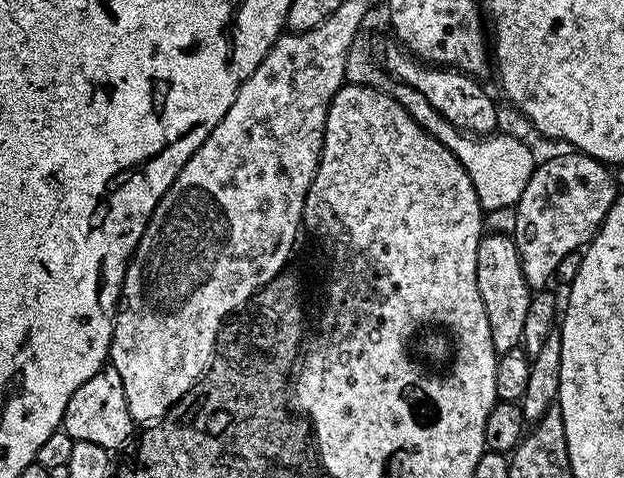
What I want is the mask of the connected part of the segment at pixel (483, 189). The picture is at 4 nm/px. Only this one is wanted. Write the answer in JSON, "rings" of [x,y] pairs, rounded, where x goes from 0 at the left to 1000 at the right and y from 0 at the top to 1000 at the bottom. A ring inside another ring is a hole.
{"rings":[[[585,71],[571,75],[566,94],[559,98],[559,119],[553,132],[553,165],[561,176],[585,176],[590,184],[606,184],[609,192],[631,201],[639,222],[646,222],[646,230],[652,230],[652,238],[665,247],[671,266],[689,276],[704,297],[710,297],[710,305],[716,305],[716,314],[729,322],[742,356],[748,356],[748,372],[755,372],[761,389],[761,406],[779,446],[800,439],[801,433],[829,429],[857,349],[853,314],[832,287],[792,280],[760,289],[752,278],[739,276],[729,264],[723,264],[723,255],[716,255],[716,247],[710,247],[710,238],[704,238],[704,230],[697,230],[697,222],[684,213],[681,199],[671,197],[671,188],[659,180],[643,176],[617,149],[606,119],[604,126],[598,119],[598,92]]]}

